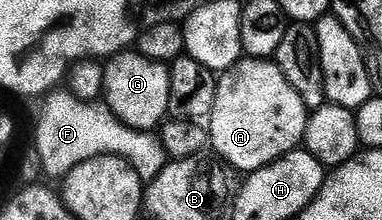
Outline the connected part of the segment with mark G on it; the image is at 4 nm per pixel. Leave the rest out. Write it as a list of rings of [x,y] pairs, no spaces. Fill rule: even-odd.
[[[123,52],[114,55],[104,66],[105,105],[126,126],[133,130],[154,132],[166,121],[169,110],[170,71],[163,63],[148,60],[137,52]]]

